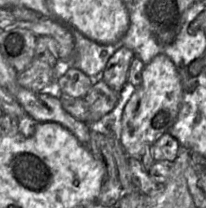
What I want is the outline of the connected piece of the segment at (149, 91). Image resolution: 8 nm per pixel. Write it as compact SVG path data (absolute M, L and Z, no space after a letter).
M164 54L155 56L142 71L142 82L125 105L120 122L119 142L128 157L141 160L145 150L175 123L183 97L180 75L172 60Z

